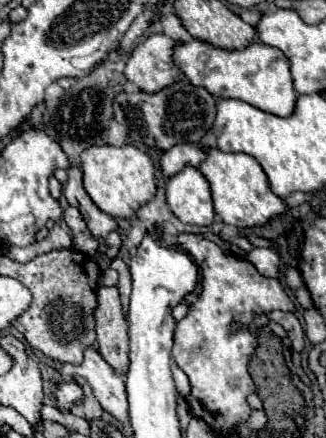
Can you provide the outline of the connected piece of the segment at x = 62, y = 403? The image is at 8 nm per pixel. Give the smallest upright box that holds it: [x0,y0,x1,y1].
[53,379,83,413]

